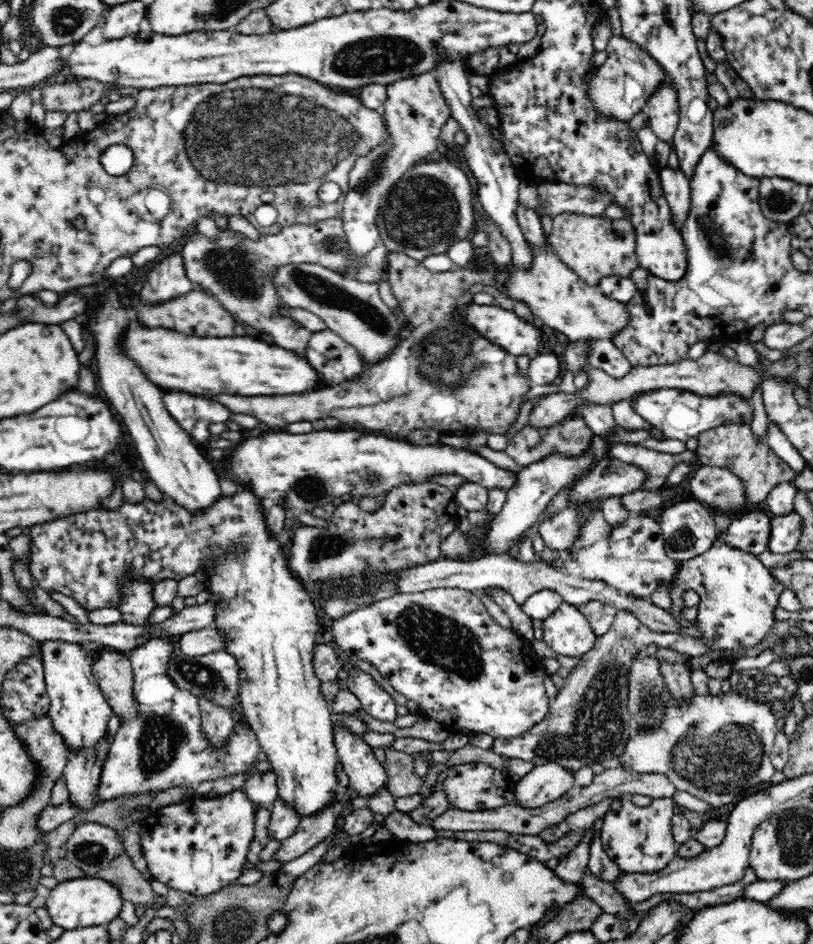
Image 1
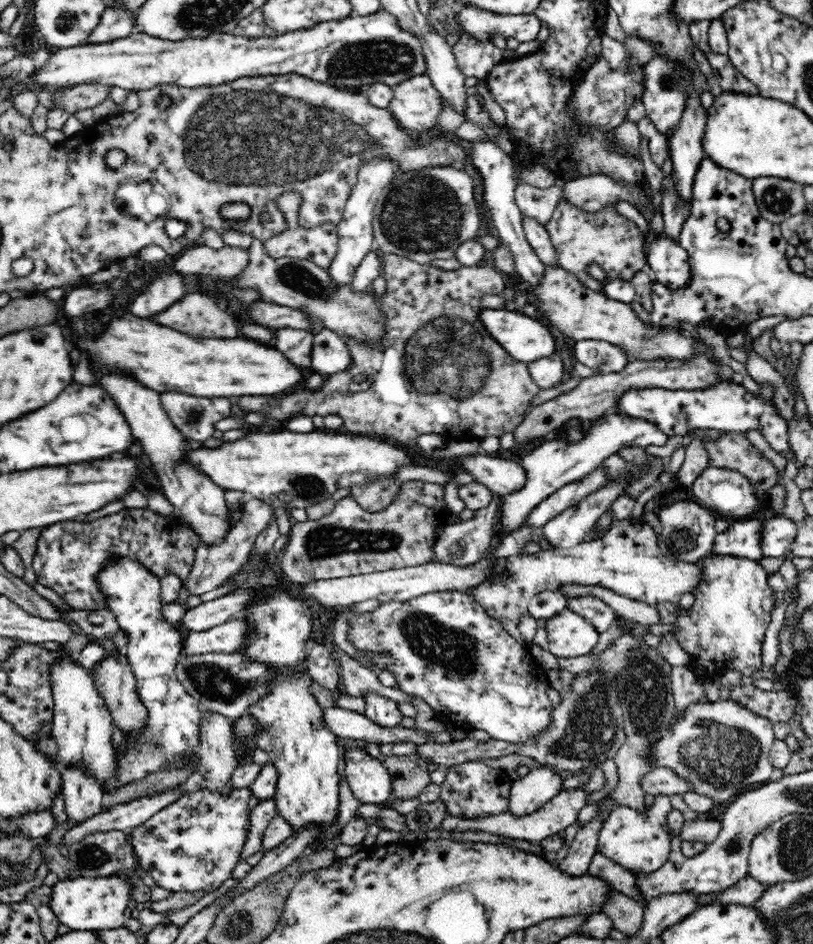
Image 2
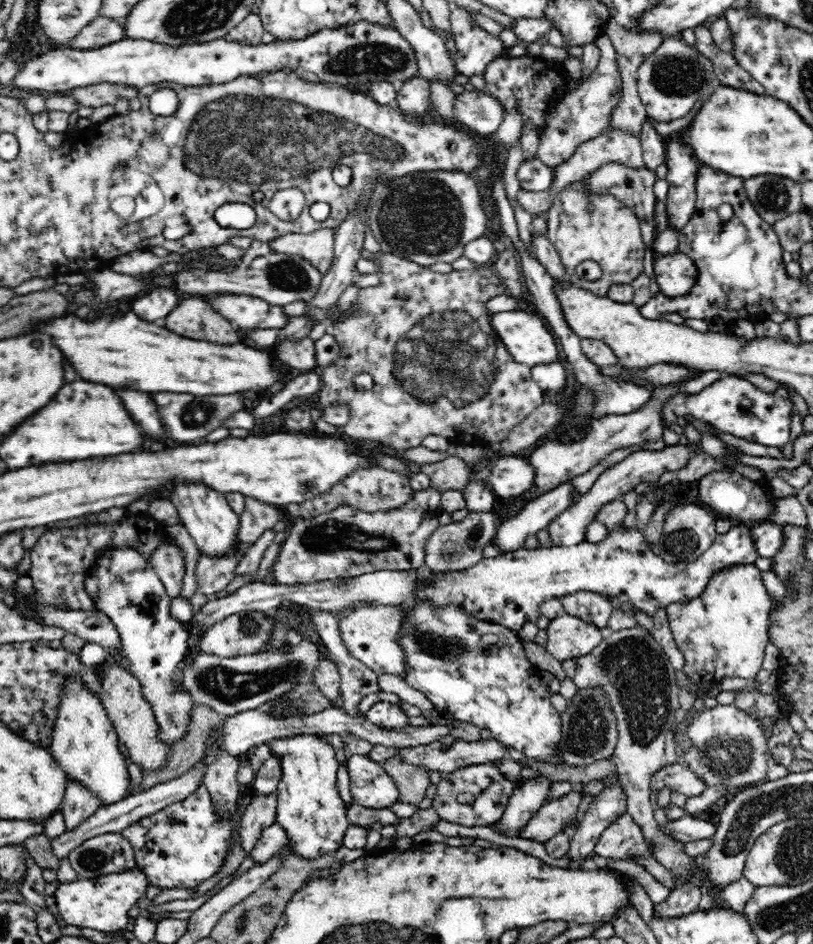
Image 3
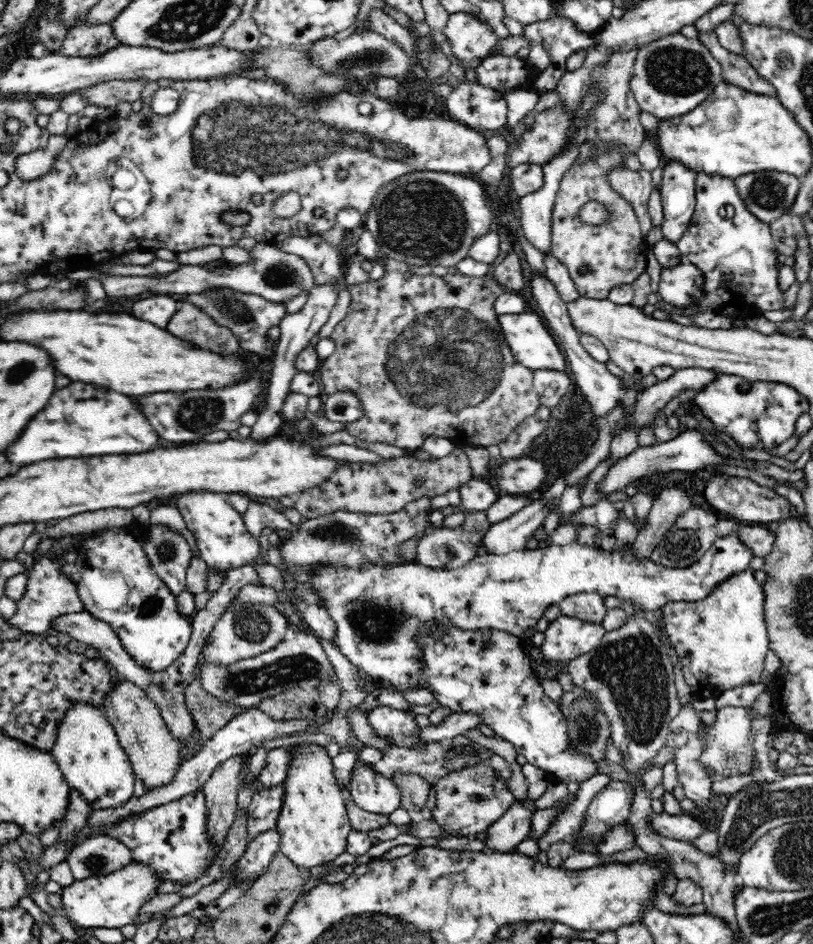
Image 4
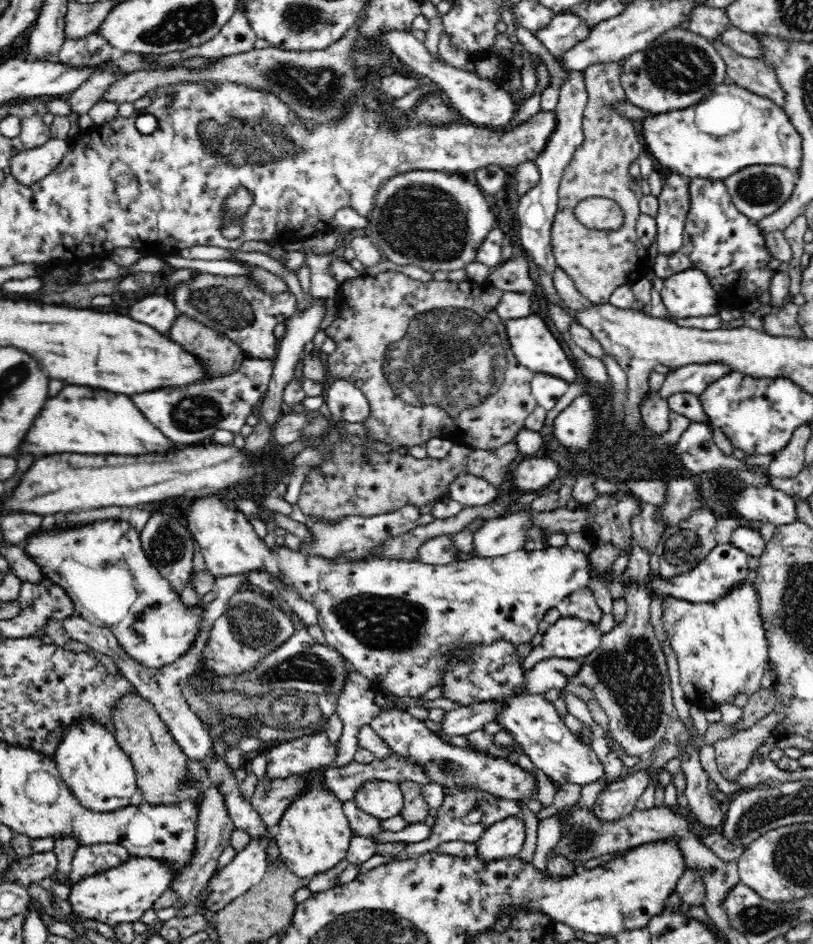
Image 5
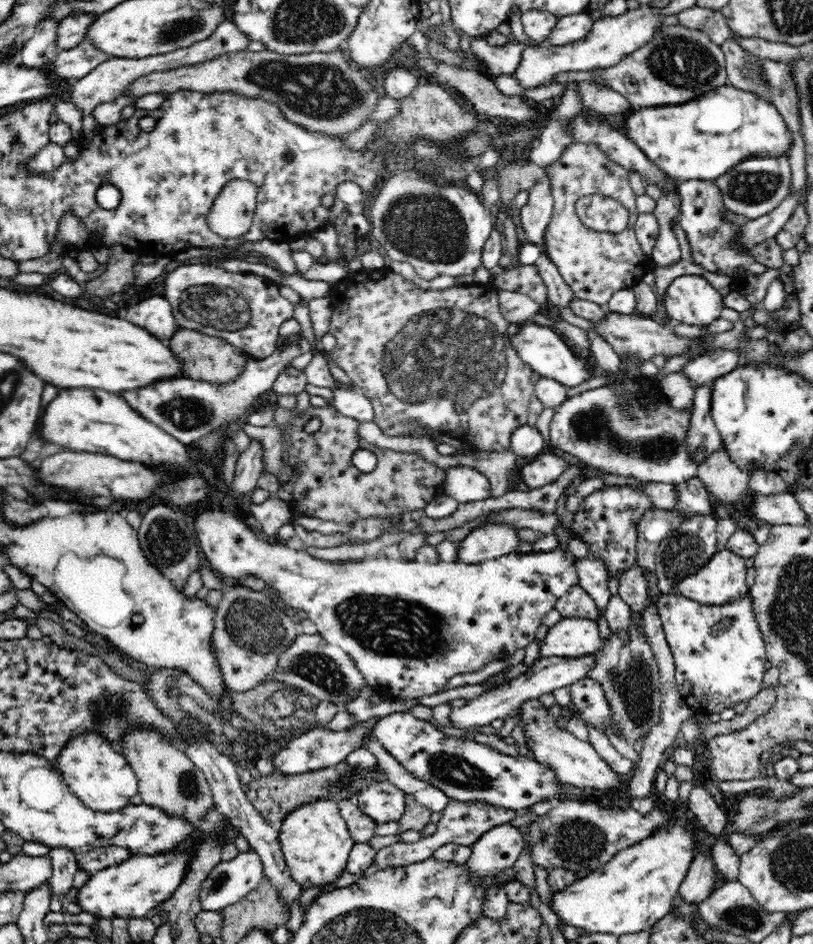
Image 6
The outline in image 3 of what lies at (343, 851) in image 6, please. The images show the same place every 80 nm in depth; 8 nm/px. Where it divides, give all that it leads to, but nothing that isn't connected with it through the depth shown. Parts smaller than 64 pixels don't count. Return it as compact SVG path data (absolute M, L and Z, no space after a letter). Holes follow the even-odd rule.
M294 735L269 742L271 752L279 754L282 778L277 793L277 822L286 831L288 853L313 861L324 854L336 853L351 825L345 800L337 787L338 760L334 747L318 735Z

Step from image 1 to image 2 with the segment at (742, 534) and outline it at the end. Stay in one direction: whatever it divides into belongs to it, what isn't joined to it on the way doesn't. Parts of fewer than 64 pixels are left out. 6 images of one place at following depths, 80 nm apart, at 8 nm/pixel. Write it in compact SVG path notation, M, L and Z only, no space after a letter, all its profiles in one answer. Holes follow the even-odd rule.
M764 517L731 520L726 532L717 534L712 551L706 557L730 556L758 561L763 557L761 550L763 521Z

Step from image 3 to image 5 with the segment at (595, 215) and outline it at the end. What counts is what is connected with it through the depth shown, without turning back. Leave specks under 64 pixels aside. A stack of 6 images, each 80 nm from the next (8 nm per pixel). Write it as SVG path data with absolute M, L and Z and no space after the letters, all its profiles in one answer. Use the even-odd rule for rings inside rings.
M620 63L592 64L585 71L584 82L588 100L583 112L585 139L576 146L558 180L557 211L550 230L550 250L574 286L594 305L608 303L610 295L619 286L632 286L644 279L650 266L651 255L644 250L636 235L636 222L641 212L639 198L631 189L628 166L644 147L638 135L635 120L624 118L612 111L610 104L627 100L620 87ZM592 196L614 200L624 211L624 224L620 230L596 230L584 226L575 215L576 206Z

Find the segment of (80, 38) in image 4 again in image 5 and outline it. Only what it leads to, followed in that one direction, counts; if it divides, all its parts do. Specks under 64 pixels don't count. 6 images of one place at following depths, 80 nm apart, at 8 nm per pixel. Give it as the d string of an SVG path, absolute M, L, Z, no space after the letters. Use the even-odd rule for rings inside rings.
M98 33L78 40L65 40L59 52L59 62L69 68L99 68L106 62L118 60L122 52L114 50Z

